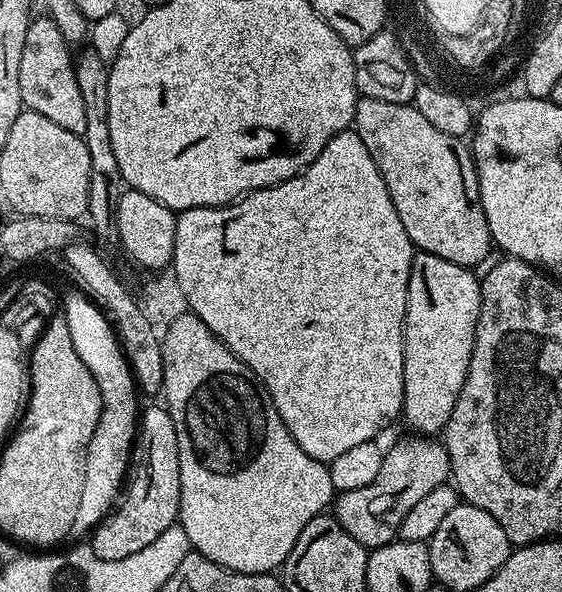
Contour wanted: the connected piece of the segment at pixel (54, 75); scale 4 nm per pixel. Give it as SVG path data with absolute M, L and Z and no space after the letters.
M32 17L29 32L25 32L25 48L21 52L21 72L17 72L17 80L21 84L21 100L26 109L41 112L41 116L53 120L53 124L61 124L61 128L83 135L85 104L77 88L75 63L70 52L69 45L51 17Z

